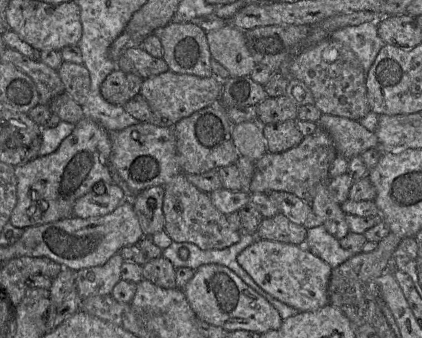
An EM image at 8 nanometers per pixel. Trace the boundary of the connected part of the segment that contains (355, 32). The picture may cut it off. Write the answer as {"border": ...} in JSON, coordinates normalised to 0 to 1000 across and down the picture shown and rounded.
{"border":[[[896,68],[822,77],[787,95],[780,109],[825,136],[855,183],[867,216],[915,127],[896,104]]]}

